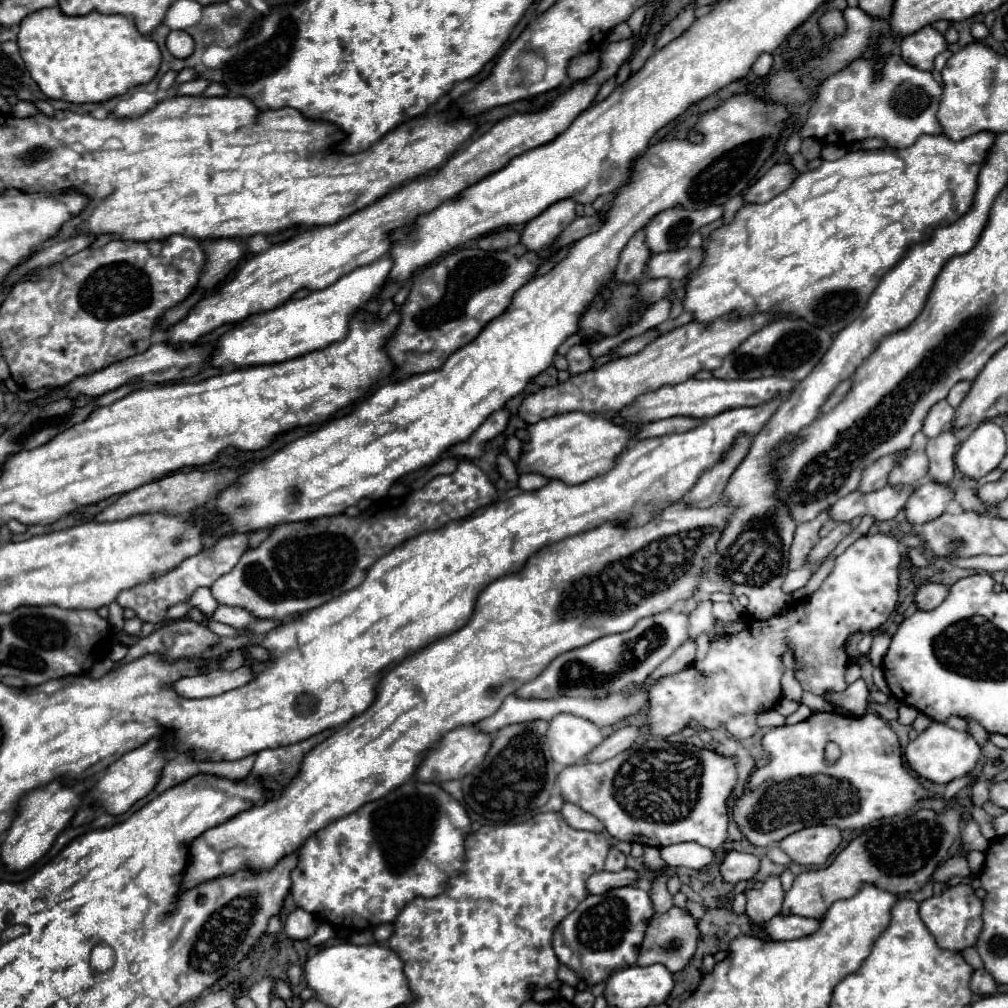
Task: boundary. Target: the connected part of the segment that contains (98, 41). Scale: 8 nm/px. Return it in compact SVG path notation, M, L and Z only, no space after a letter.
M58 7L30 13L20 23L20 55L48 99L70 103L102 103L124 95L136 85L150 83L160 69L158 45L138 33L132 21L122 15L104 15L92 11L82 17L66 17Z

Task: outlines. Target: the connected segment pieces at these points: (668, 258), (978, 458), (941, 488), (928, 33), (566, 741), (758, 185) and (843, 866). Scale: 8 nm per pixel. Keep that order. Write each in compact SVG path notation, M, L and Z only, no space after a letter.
M678 249L674 253L658 253L652 255L646 263L644 269L644 277L648 279L660 279L666 277L670 281L682 281L686 277L686 273L690 273L694 267L700 265L702 261L702 253L704 249Z
M984 421L956 451L956 467L970 479L982 479L998 469L1006 455L1006 437L1000 425Z
M928 481L916 489L906 503L906 517L914 525L922 525L940 517L946 511L946 505L954 499L954 489L938 481Z
M926 25L918 33L908 35L900 41L900 55L908 65L930 71L934 69L936 55L942 53L946 47L948 45L944 35L932 25Z
M560 713L554 717L548 723L546 737L552 759L564 767L580 763L586 753L604 741L600 727L584 717L574 717L572 713Z
M776 163L764 177L760 177L746 193L746 203L766 203L774 199L778 193L786 191L796 179L796 169L792 163Z
M960 805L946 809L944 813L936 813L932 809L920 809L914 815L896 823L882 823L860 837L856 837L830 867L818 871L806 871L794 879L792 889L784 897L784 915L800 915L800 917L824 917L834 901L850 899L862 885L878 885L878 889L904 895L920 891L934 869L948 859L950 847L960 835L964 809Z

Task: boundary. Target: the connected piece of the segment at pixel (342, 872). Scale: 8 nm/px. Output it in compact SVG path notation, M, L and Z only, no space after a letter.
M410 779L408 783L394 789L382 801L372 801L370 805L362 805L362 809L350 813L350 817L342 817L342 821L334 821L334 825L326 825L326 829L320 829L310 839L306 839L306 843L300 847L300 863L292 871L292 897L294 897L296 905L302 907L304 911L308 911L316 917L322 917L322 919L326 919L326 921L330 921L332 925L338 925L338 927L372 929L372 927L382 925L382 923L392 923L396 919L396 915L400 913L400 909L406 907L412 899L416 899L416 897L436 897L436 895L442 893L448 877L458 869L458 863L464 857L464 837L468 833L470 833L470 817L468 817L466 809L450 793L446 793L436 783L422 783L418 779Z

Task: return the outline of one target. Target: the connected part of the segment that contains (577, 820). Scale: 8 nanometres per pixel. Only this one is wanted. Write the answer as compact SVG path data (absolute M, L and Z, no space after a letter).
M564 803L562 811L560 811L566 819L566 823L574 829L582 829L582 831L592 831L592 833L604 833L604 825L590 813L586 813L584 809L578 809L578 805L574 803Z

